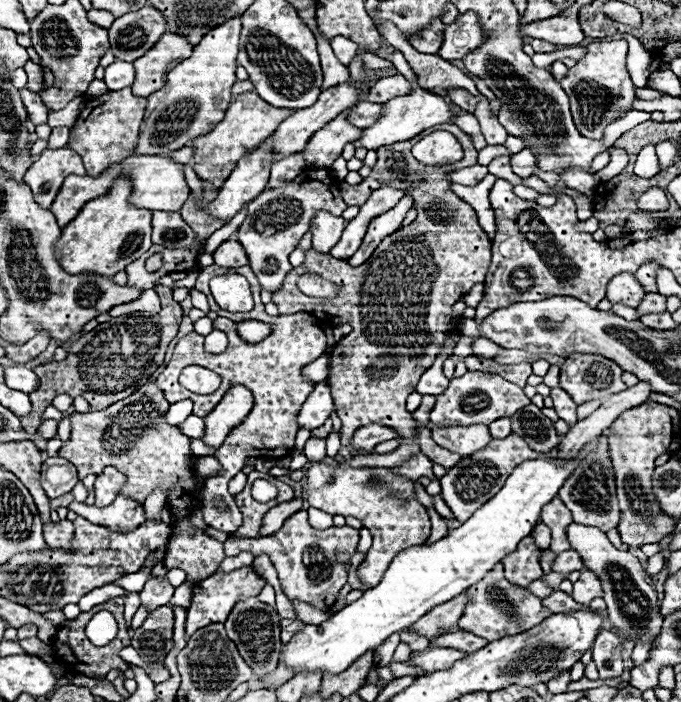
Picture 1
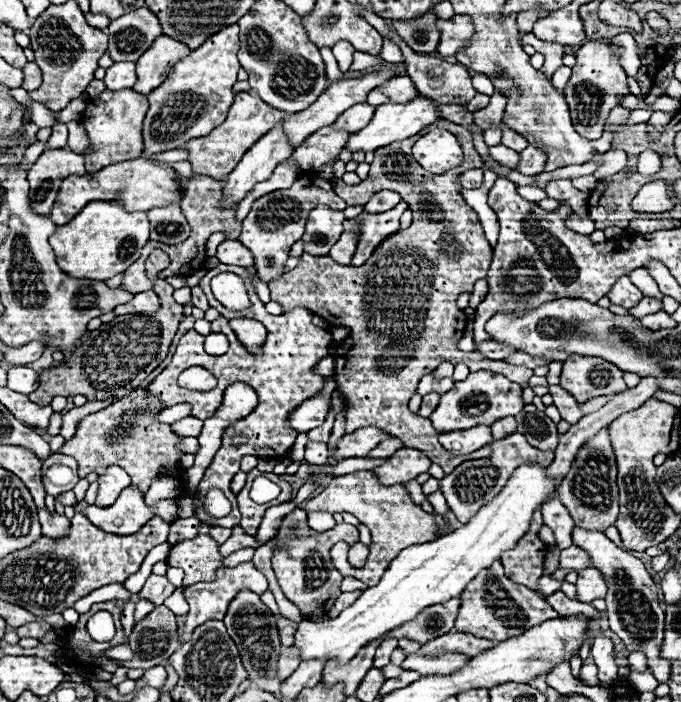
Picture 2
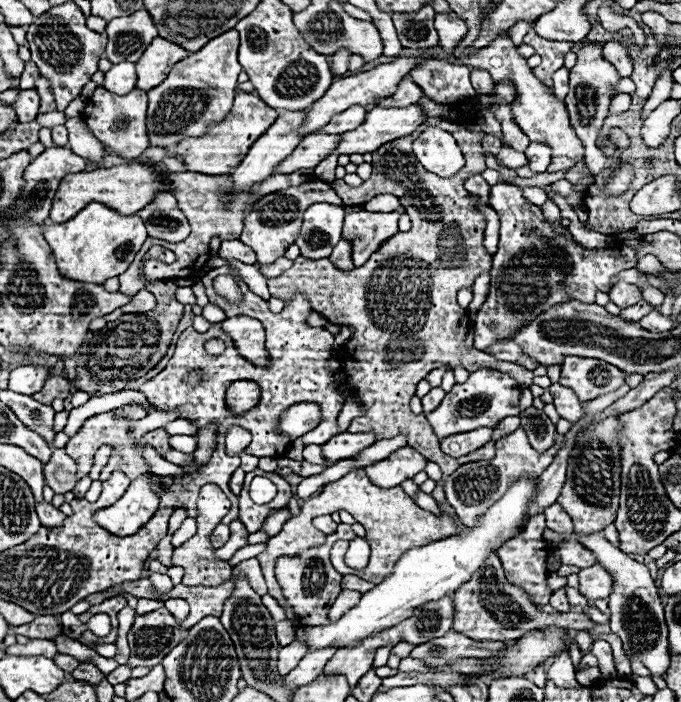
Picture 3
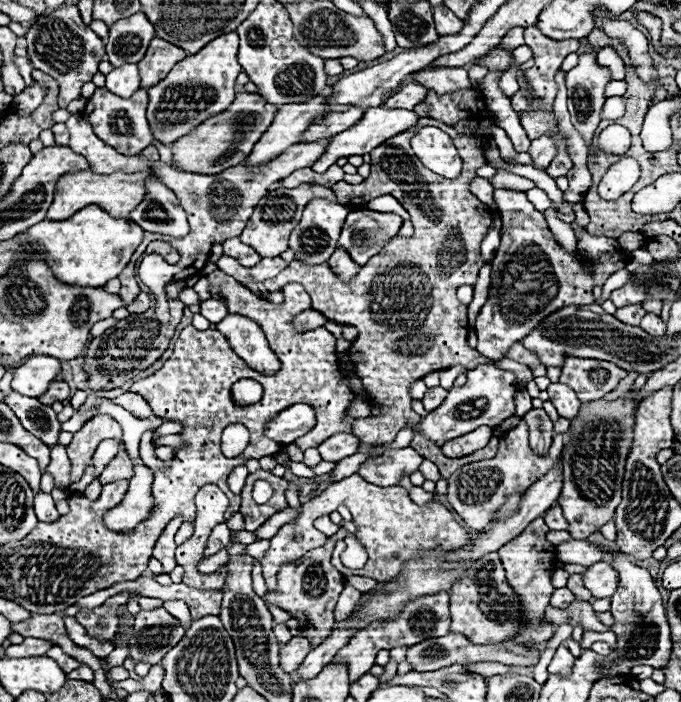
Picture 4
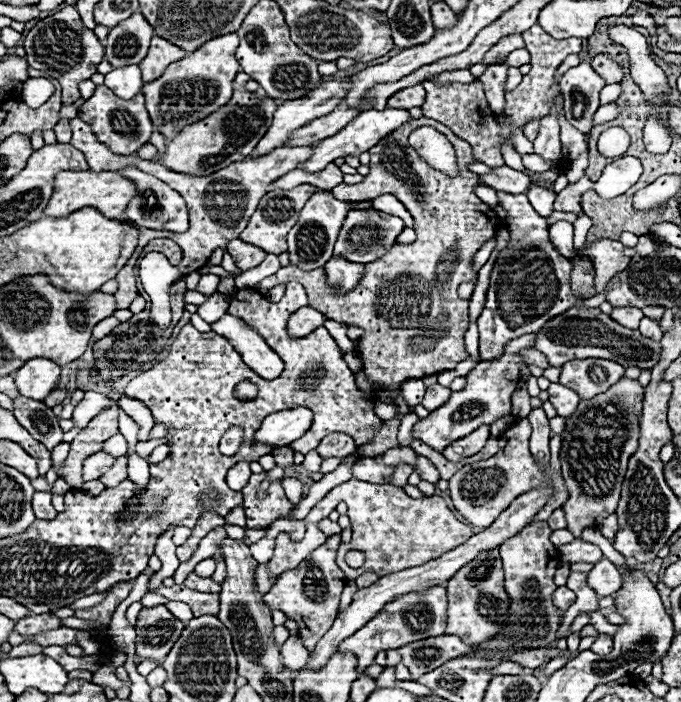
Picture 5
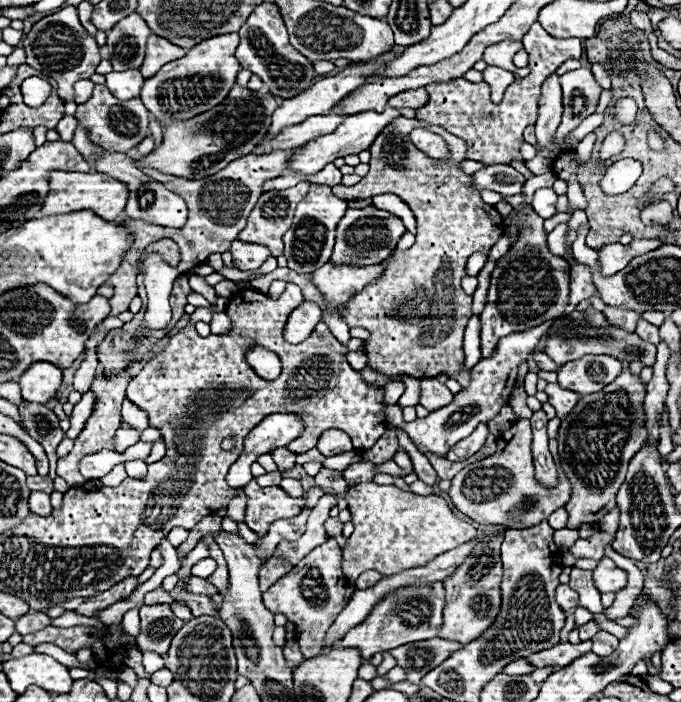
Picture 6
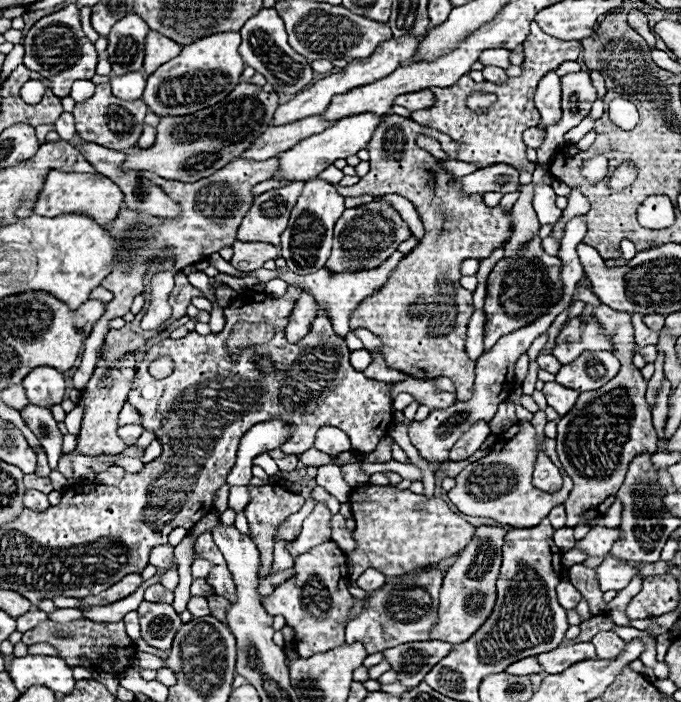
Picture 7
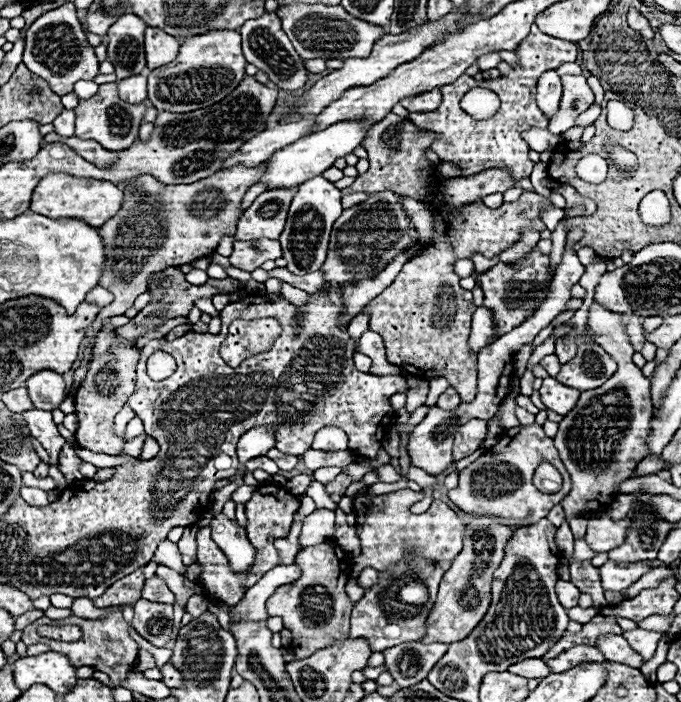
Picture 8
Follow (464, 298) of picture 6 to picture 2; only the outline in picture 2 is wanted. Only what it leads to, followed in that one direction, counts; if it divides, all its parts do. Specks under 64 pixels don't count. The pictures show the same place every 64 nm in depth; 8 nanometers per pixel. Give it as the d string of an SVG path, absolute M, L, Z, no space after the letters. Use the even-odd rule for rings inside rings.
M439 119L417 136L378 148L374 152L370 176L362 184L348 186L340 178L332 180L334 192L348 206L364 206L376 190L398 192L402 200L408 202L408 210L412 210L410 228L386 238L370 260L358 268L330 262L330 256L302 254L294 270L272 280L268 286L272 300L280 302L284 312L302 304L334 326L351 327L348 337L334 354L334 380L350 408L346 432L376 426L390 436L400 438L404 446L426 452L434 464L442 466L444 474L450 474L466 460L488 457L491 449L485 446L467 455L446 454L446 450L438 446L438 432L432 428L430 420L408 410L408 400L416 394L420 378L442 362L462 362L470 372L494 370L506 374L506 378L524 388L532 378L532 370L490 360L480 352L460 352L456 346L466 328L466 314L456 306L456 296L462 294L462 290L470 292L474 282L486 276L492 260L492 248L484 238L478 214L460 194L462 186L458 174L482 168L484 162L474 148L472 130L460 124ZM432 128L444 129L456 136L464 153L464 163L442 176L426 172L410 154L412 144Z

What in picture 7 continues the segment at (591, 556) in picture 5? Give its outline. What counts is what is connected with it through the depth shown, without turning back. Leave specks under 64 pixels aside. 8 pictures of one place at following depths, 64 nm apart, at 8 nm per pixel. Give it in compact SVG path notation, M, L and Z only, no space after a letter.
M602 524L590 526L586 538L580 540L580 548L590 556L606 556L618 538L620 538L620 528L608 528Z

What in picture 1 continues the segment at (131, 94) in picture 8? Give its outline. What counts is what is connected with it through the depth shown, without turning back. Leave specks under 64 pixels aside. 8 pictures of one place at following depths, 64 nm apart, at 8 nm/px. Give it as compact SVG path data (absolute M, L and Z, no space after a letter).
M116 60L106 68L106 76L104 82L108 86L108 90L122 90L126 86L134 84L134 66L132 62L124 62L124 60Z

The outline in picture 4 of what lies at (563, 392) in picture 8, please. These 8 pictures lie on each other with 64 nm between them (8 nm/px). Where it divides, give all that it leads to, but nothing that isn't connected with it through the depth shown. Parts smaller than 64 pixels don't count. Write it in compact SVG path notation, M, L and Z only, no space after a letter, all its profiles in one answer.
M560 382L550 384L548 386L548 394L550 394L550 402L556 406L558 414L562 418L574 418L578 414L578 406L582 404L578 400L578 396L574 394L574 390L570 390L570 386L564 386Z

